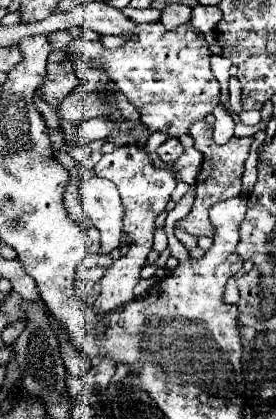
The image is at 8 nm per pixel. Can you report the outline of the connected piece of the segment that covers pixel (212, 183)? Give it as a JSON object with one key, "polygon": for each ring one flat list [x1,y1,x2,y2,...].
{"polygon":[[204,120,192,124,190,134,194,138,194,146,204,154,204,164,200,168,200,174,198,174,196,186,194,186,196,188,196,202,194,202,190,214,176,222,176,228,184,230,192,236,212,236,212,224,208,220,208,210,212,204,240,194,240,190,242,190,240,180,242,180,242,172,244,172,244,162,250,152,250,138,232,138,228,144,218,146,212,140,212,128,206,126]]}

